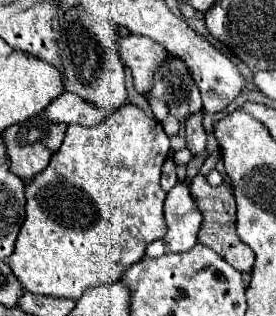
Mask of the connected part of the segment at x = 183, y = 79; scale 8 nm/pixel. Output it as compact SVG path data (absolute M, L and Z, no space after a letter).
M170 57L170 65L158 71L158 81L154 83L150 95L162 97L170 107L170 115L180 121L184 121L190 113L202 109L198 87L194 85L190 73L186 73L186 67L176 57Z

